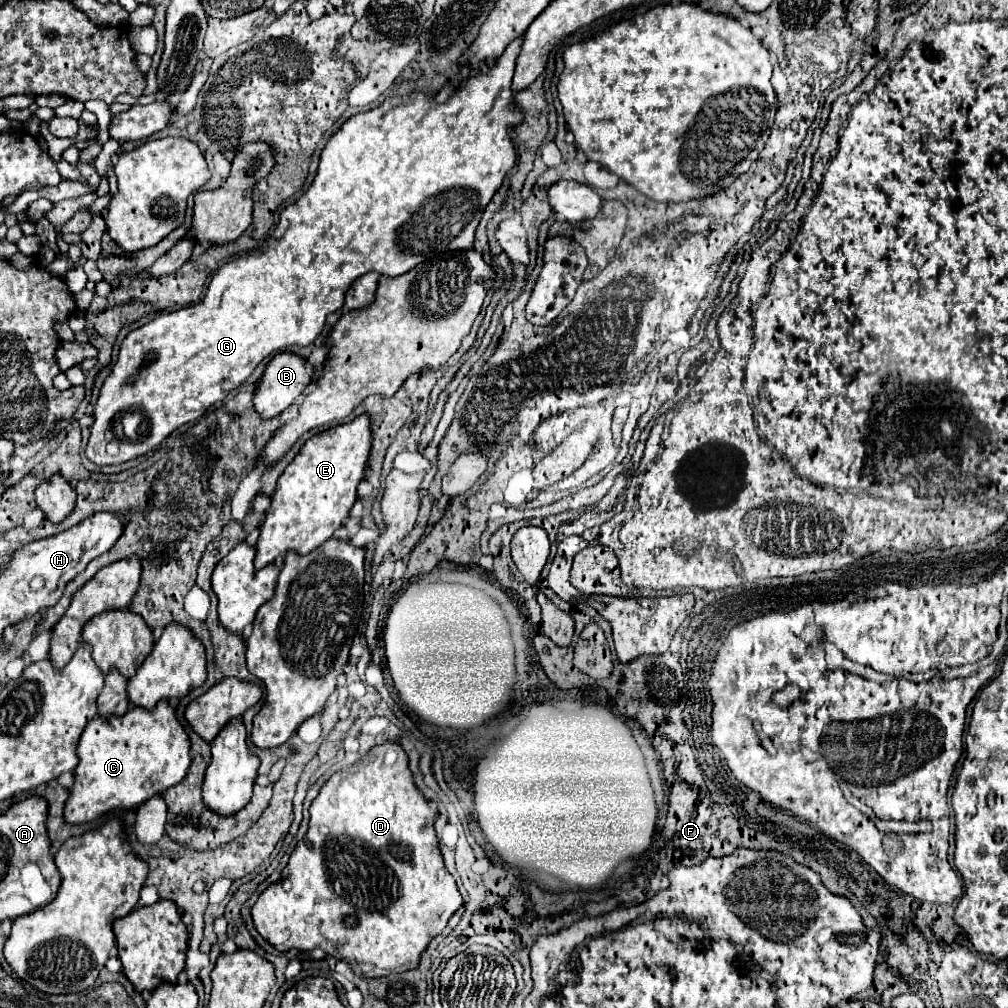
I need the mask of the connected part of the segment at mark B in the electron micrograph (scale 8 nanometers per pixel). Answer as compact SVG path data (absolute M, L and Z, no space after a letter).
M288 352L272 356L272 360L266 364L266 370L264 370L256 390L254 390L254 398L252 398L254 410L264 420L280 416L286 408L292 406L292 402L308 388L308 384L312 380L314 380L314 366L310 366L304 358L288 354Z

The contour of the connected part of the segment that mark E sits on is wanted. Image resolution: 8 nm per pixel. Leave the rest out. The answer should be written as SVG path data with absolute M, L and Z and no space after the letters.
M368 416L328 428L304 442L296 458L280 474L276 490L270 496L272 504L264 514L260 538L256 542L256 570L272 564L288 550L308 554L332 538L334 530L342 526L348 518L348 510L356 502L356 486L360 484L366 468L370 442L372 432Z

